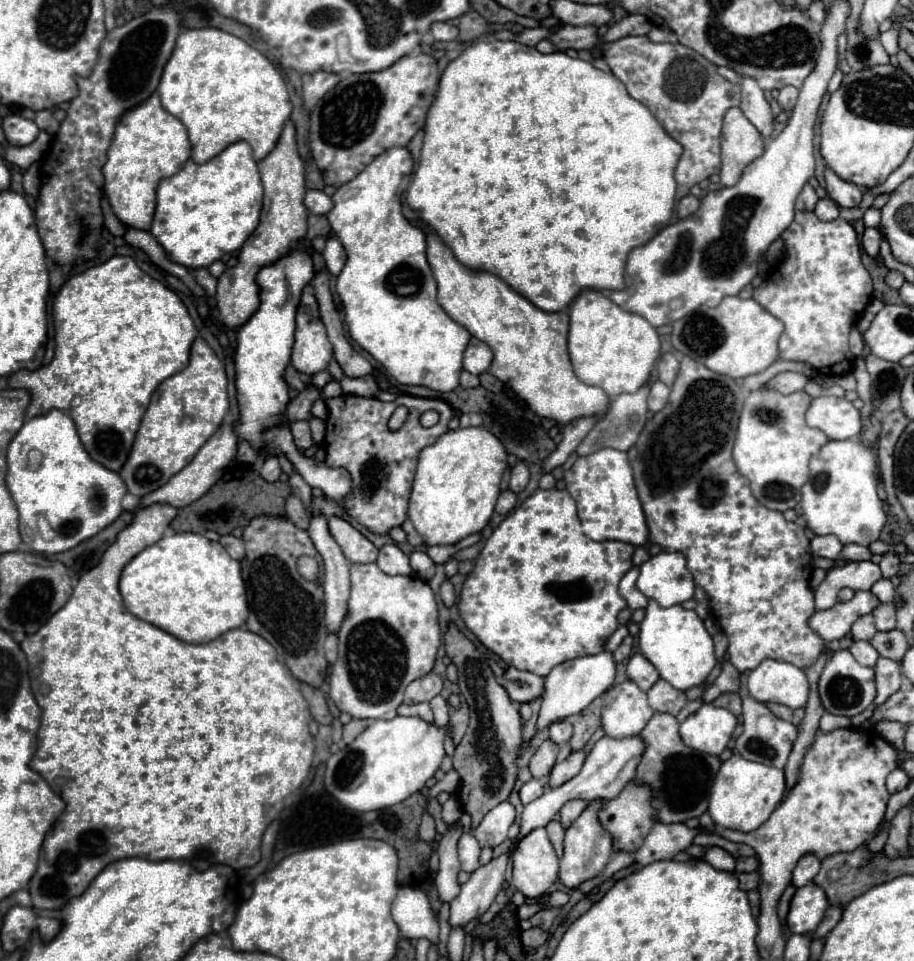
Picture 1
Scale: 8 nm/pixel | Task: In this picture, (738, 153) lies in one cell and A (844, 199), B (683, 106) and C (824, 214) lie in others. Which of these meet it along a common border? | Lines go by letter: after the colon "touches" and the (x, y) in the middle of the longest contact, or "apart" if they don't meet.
A: apart
B: touches (720, 138)
C: apart

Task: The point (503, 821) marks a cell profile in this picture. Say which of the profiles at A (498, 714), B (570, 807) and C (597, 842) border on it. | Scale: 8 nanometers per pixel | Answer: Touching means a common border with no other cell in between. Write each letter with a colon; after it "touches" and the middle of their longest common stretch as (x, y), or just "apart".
A: touches (488, 811)
B: apart
C: apart

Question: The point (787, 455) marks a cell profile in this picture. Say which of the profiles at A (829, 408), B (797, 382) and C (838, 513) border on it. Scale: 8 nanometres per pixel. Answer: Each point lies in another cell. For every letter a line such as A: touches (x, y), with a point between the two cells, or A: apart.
A: touches (814, 427)
B: touches (781, 392)
C: touches (820, 449)

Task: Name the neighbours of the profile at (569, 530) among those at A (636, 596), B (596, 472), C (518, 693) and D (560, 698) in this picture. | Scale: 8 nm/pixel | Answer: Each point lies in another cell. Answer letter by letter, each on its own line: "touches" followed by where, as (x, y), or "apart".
A: touches (618, 589)
B: touches (582, 527)
C: touches (525, 670)
D: touches (572, 659)

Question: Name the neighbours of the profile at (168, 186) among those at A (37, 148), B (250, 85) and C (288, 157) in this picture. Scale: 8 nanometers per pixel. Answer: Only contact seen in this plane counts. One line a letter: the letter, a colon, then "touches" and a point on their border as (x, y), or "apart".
A: apart
B: touches (225, 148)
C: touches (261, 206)

